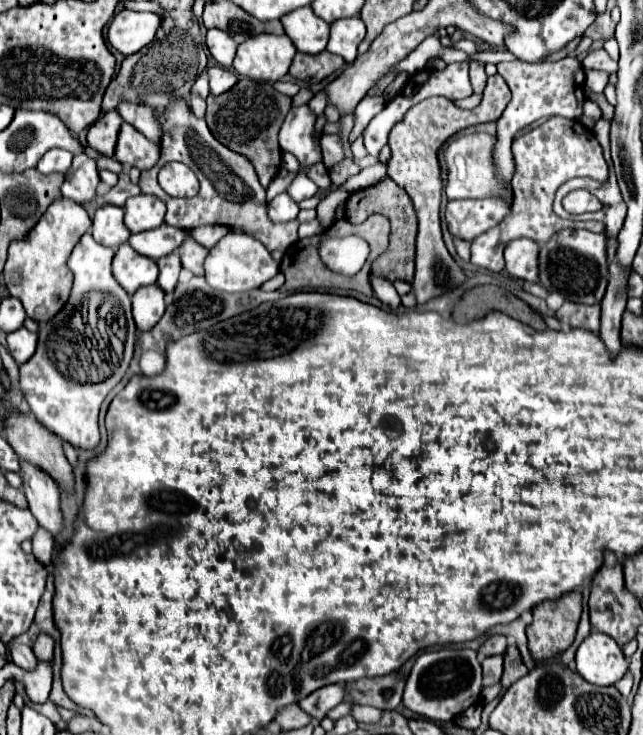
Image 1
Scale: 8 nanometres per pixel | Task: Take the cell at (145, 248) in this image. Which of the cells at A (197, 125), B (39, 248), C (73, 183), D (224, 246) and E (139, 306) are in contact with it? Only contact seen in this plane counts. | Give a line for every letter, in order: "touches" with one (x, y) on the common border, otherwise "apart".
A: touches (175, 226)
B: apart
C: apart
D: apart
E: apart

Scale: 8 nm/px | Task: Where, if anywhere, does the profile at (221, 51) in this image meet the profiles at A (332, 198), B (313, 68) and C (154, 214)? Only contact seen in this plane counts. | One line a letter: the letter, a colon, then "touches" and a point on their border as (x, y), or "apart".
A: apart
B: apart
C: apart

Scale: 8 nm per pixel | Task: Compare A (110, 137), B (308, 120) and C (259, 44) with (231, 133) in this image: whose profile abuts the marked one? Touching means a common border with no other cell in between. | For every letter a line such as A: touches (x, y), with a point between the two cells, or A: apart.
A: apart
B: touches (279, 130)
C: touches (255, 80)

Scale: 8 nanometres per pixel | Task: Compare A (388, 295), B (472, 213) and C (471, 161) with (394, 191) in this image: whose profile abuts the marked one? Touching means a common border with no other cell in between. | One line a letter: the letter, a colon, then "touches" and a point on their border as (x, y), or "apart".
A: touches (382, 276)
B: apart
C: apart

